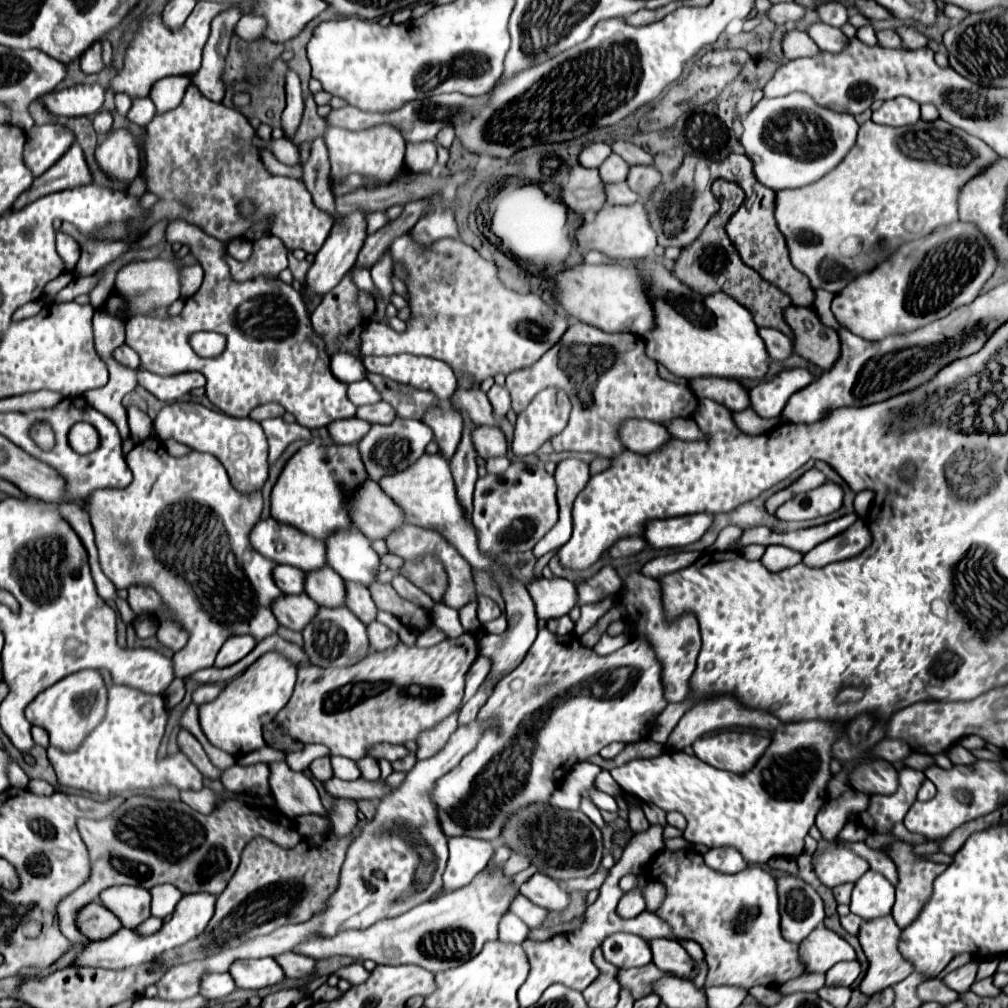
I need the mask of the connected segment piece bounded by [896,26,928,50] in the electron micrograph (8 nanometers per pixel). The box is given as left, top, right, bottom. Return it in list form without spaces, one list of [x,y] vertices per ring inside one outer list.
[[[904,26],[904,28],[898,28],[896,32],[902,36],[904,46],[910,48],[910,50],[912,50],[912,48],[914,48],[914,50],[916,50],[916,48],[926,48],[926,46],[928,46],[928,38],[922,36],[920,32],[912,30],[912,28],[906,28],[906,26]]]

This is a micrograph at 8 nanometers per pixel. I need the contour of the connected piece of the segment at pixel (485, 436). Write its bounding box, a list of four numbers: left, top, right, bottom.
[476,428,506,460]

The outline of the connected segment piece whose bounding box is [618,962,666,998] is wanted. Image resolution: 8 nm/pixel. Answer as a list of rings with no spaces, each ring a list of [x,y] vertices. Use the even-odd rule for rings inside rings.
[[[651,962],[648,966],[642,968],[634,968],[634,970],[620,970],[618,972],[618,980],[622,988],[630,988],[634,998],[642,998],[648,992],[648,984],[652,984],[652,980],[656,980],[656,976],[664,976],[666,972],[660,972],[656,965]]]

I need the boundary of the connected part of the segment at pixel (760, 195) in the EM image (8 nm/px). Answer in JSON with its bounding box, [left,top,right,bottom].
[716,160,816,306]

